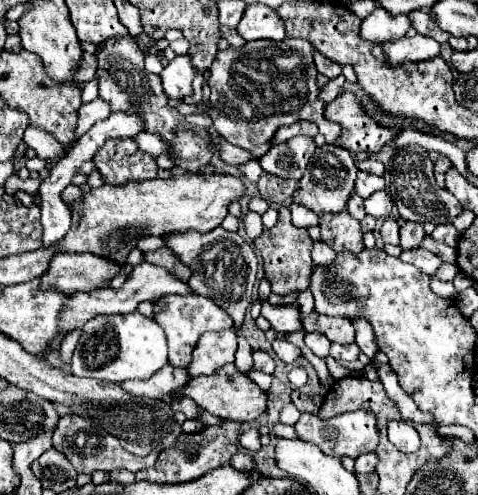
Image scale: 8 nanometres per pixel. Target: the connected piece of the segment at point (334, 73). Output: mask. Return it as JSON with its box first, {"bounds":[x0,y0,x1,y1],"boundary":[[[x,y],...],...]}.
{"bounds":[315,50,343,78],"boundary":[[[315,50],[315,66],[317,66],[319,74],[325,74],[327,78],[337,78],[337,76],[341,74],[341,70],[343,70],[341,64],[325,58],[325,56],[323,56],[321,52],[317,52],[317,50]]]}

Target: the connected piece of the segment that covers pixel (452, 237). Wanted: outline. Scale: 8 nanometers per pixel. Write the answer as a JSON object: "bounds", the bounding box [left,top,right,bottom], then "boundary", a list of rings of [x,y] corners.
{"bounds":[430,224,459,246],"boundary":[[[439,224],[430,236],[433,236],[433,240],[443,242],[447,246],[457,246],[457,240],[459,240],[459,234],[453,224]]]}

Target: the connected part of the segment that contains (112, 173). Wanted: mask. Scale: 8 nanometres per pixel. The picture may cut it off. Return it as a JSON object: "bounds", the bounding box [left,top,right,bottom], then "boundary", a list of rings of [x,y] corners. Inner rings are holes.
{"bounds":[93,138,157,186],"boundary":[[[133,138],[105,140],[93,162],[109,186],[123,186],[127,182],[141,182],[157,176],[157,160],[139,150]]]}

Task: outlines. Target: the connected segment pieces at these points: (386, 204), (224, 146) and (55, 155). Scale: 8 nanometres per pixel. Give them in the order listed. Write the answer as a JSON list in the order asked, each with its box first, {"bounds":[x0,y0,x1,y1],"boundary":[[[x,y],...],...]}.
[{"bounds":[363,190,393,218],"boundary":[[[379,190],[379,192],[371,194],[369,198],[365,198],[363,206],[365,206],[367,214],[371,214],[375,218],[387,218],[391,208],[393,208],[393,202],[391,202],[391,198],[387,196],[385,190]]]},{"bounds":[219,140,251,166],"boundary":[[[221,140],[221,144],[219,144],[219,156],[221,156],[223,162],[227,162],[231,166],[239,166],[239,164],[245,164],[245,162],[251,160],[251,154],[249,152],[245,152],[239,146],[229,144],[227,140]]]},{"bounds":[25,126,63,164],"boundary":[[[29,126],[25,130],[25,144],[37,152],[37,156],[49,164],[55,164],[57,160],[63,158],[63,148],[55,140],[53,134],[45,132],[43,128]]]}]

